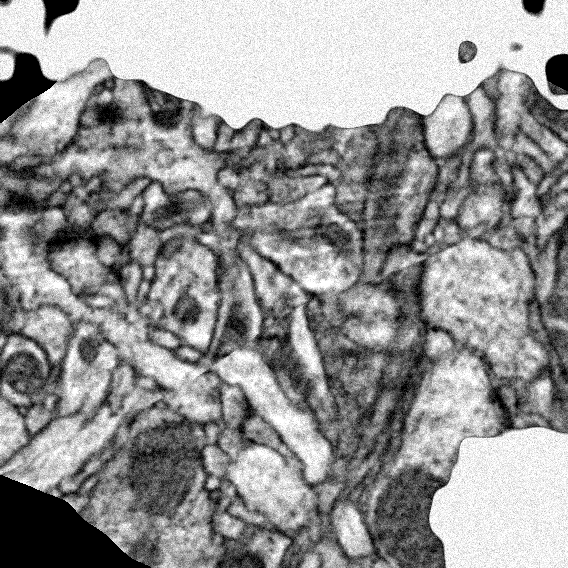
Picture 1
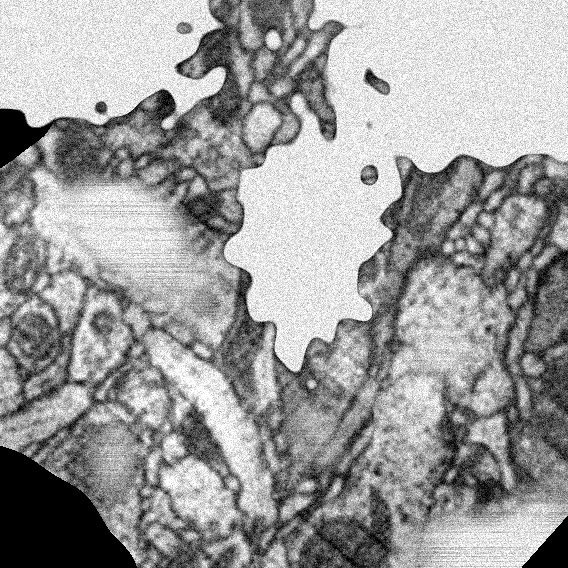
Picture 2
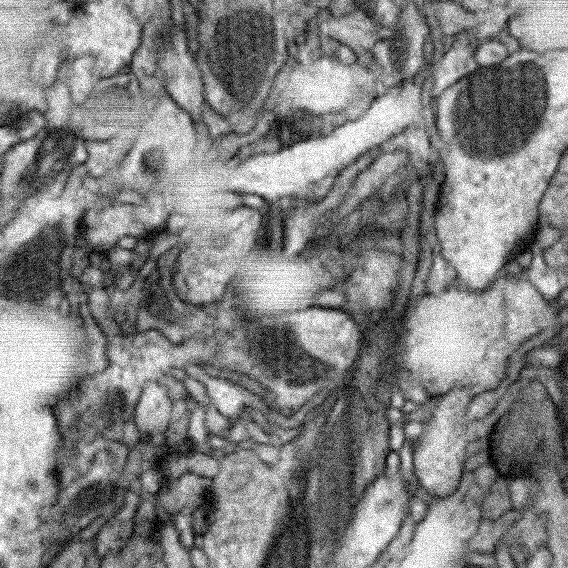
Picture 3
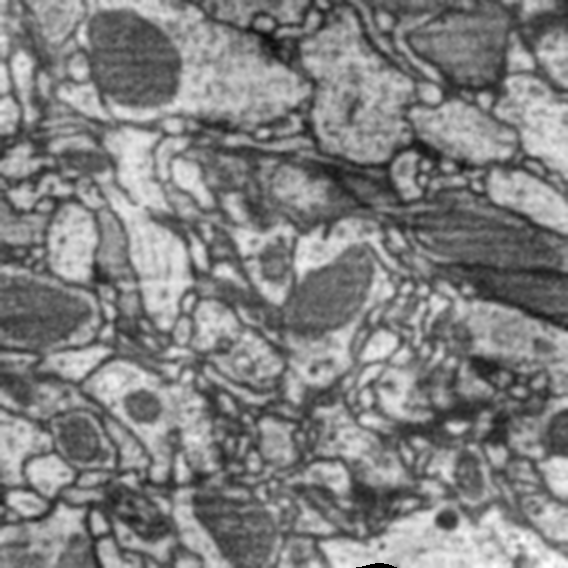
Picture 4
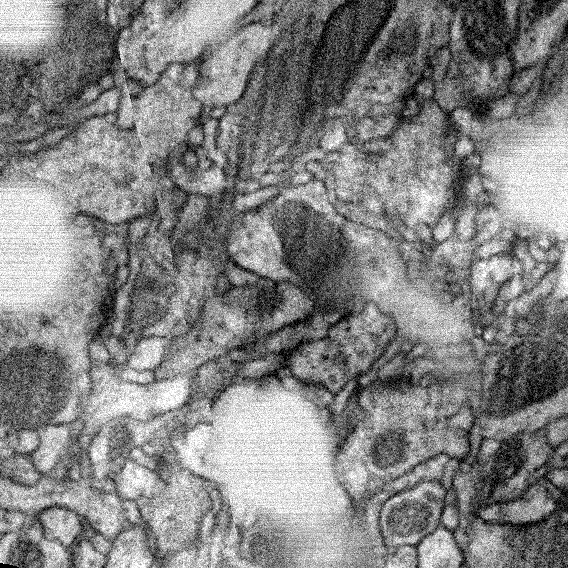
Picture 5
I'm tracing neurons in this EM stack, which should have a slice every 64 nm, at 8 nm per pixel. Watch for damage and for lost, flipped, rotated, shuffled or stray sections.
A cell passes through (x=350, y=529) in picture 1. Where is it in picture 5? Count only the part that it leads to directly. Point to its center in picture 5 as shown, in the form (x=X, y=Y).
(x=54, y=439)

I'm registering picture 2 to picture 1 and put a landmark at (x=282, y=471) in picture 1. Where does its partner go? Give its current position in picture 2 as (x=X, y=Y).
(x=219, y=492)

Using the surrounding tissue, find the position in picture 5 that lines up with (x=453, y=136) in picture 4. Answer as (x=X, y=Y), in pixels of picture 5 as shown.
(x=165, y=124)

